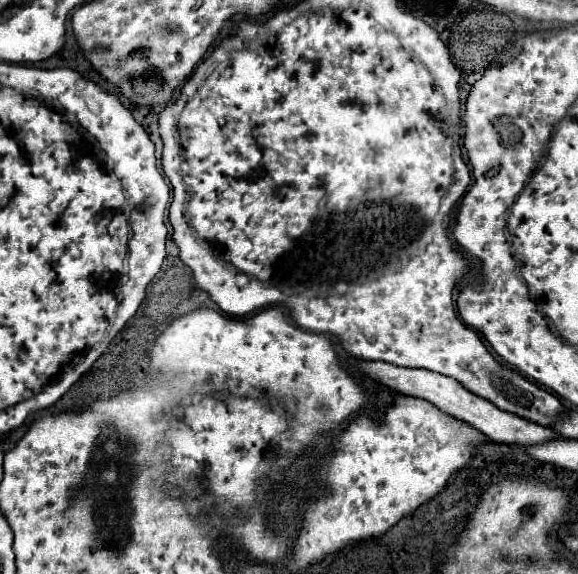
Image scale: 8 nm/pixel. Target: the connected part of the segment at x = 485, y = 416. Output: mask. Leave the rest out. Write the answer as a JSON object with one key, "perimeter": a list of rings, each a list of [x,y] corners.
{"perimeter":[[[354,362],[354,368],[358,368],[364,374],[380,380],[382,384],[398,390],[400,394],[416,396],[416,398],[424,398],[424,400],[432,402],[442,412],[446,412],[446,414],[450,414],[458,420],[464,420],[466,424],[480,430],[482,434],[486,434],[494,442],[518,444],[518,446],[536,446],[536,444],[544,444],[544,442],[550,442],[554,438],[560,438],[552,428],[542,428],[538,424],[530,424],[528,420],[522,420],[520,416],[514,416],[510,412],[502,412],[498,406],[494,406],[486,398],[468,392],[458,380],[442,376],[438,372],[400,368],[400,366],[392,366],[392,364],[386,364],[386,362]]]}

